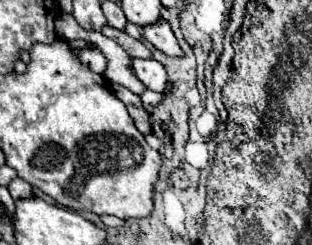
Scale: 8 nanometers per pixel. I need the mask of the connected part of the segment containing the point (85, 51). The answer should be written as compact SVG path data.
M67 41L67 43L69 43L69 49L77 53L77 59L83 65L87 65L93 73L99 73L99 75L105 73L107 59L105 59L105 55L101 53L99 47L91 45L89 41Z

